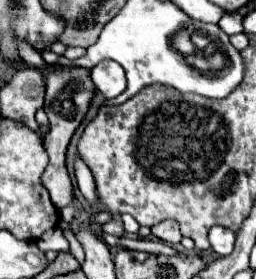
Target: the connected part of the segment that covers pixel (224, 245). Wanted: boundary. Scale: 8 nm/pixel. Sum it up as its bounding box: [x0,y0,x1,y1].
[210,226,234,256]

